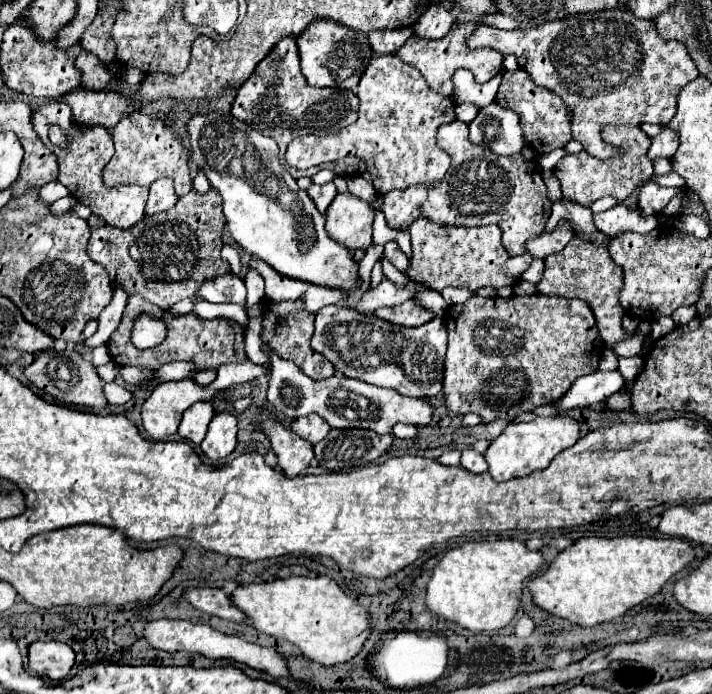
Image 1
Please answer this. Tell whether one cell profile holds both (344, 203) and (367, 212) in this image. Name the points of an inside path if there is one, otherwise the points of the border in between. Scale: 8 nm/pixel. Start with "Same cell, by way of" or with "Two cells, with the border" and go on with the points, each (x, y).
Same cell, by way of (355, 207)

